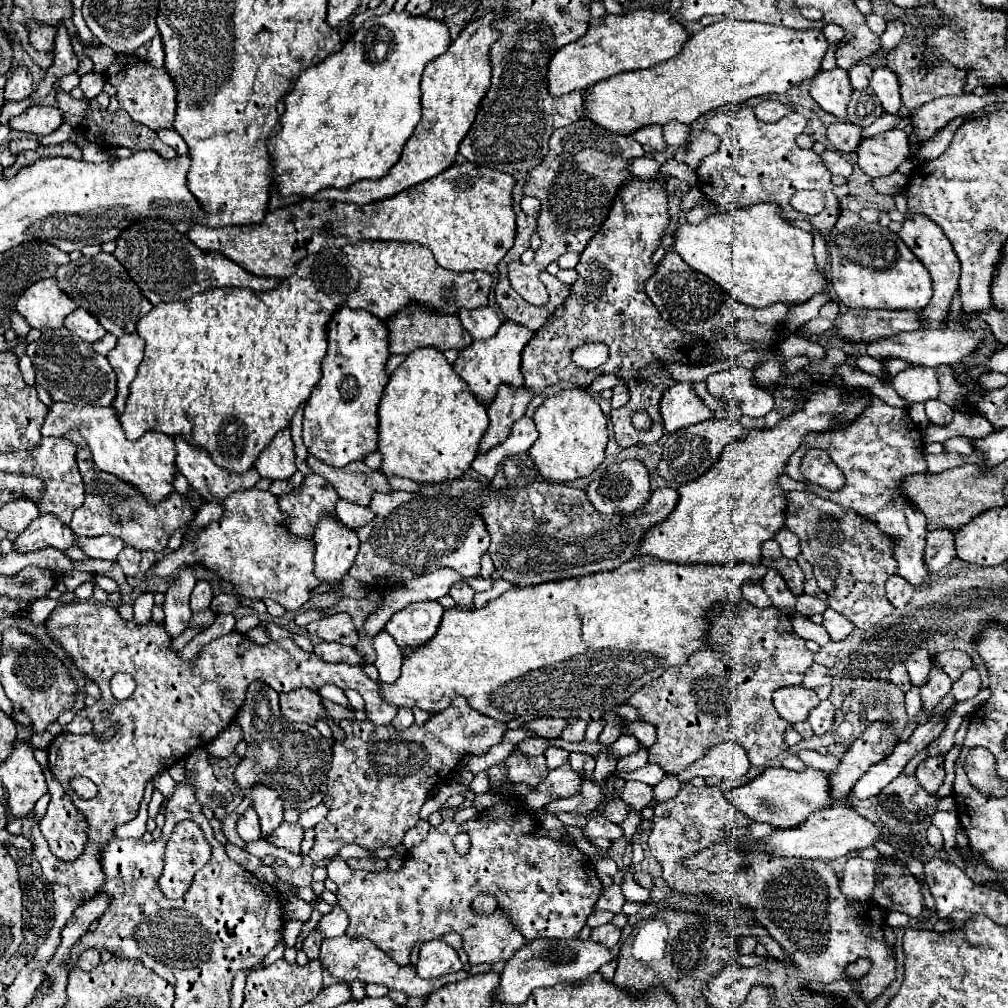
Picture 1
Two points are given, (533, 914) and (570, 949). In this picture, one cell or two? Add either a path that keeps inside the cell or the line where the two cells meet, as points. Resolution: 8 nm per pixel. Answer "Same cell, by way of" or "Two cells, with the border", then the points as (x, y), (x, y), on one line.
Two cells, with the border (506, 962), (521, 947), (531, 944), (531, 941), (537, 939), (573, 940), (578, 938)

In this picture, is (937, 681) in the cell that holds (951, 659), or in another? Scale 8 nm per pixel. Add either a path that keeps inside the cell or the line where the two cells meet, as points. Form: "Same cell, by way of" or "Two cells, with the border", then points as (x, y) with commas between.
Two cells, with the border (933, 663), (935, 665), (939, 665), (939, 667), (943, 669), (943, 671), (952, 679), (953, 683)

